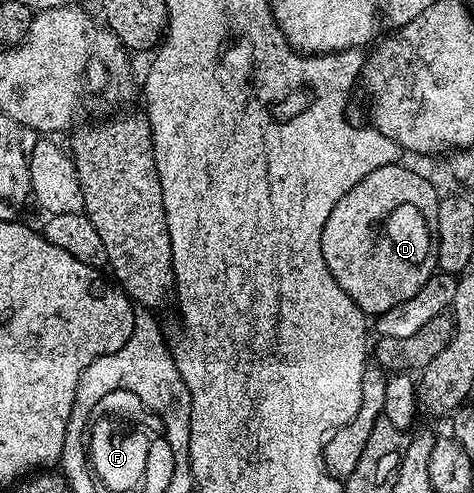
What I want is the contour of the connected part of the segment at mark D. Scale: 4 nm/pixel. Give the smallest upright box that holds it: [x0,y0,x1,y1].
[321,163,439,315]

